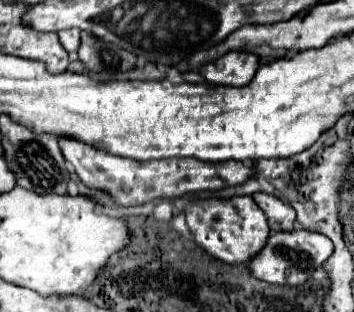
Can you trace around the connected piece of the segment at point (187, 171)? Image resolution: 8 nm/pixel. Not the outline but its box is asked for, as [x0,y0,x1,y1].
[58,138,252,206]

